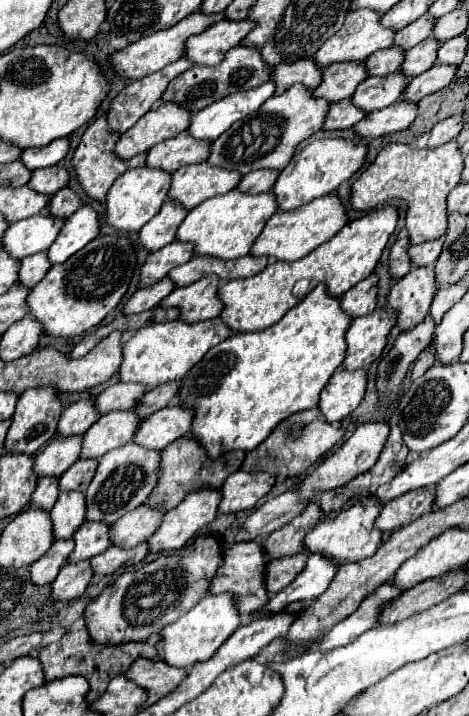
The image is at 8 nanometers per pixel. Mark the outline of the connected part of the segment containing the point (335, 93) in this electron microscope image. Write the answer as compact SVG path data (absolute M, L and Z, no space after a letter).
M363 62L331 64L323 70L323 82L319 84L319 88L315 88L313 94L333 104L343 98L351 98L351 94L363 80L367 80L367 76L369 74Z

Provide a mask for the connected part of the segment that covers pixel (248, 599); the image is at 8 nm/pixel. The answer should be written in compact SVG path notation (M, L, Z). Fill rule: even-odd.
M259 542L233 544L223 552L223 566L217 570L215 578L211 580L209 592L215 596L223 594L223 592L231 592L235 596L235 604L237 604L239 614L247 616L247 614L259 610L269 598L265 584L263 584L263 570L265 570L265 552L261 550Z

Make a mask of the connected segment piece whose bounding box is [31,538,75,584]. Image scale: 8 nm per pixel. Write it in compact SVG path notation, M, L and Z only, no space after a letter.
M73 538L67 540L55 540L53 546L31 564L31 580L35 584L47 584L53 582L63 564L67 562L67 554L71 554L71 548L75 546Z

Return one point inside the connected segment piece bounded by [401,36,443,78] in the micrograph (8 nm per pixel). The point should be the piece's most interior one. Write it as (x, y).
(420, 58)

